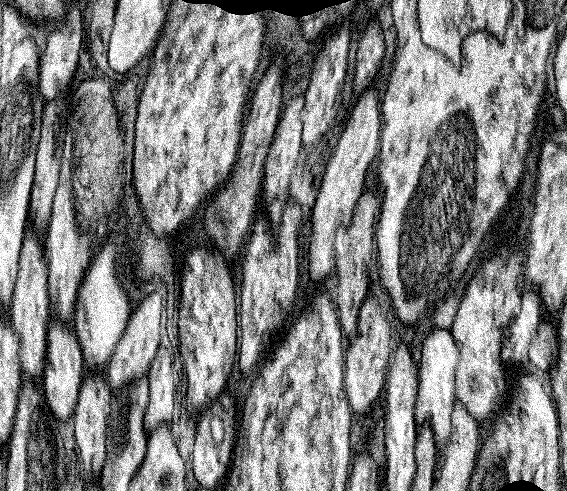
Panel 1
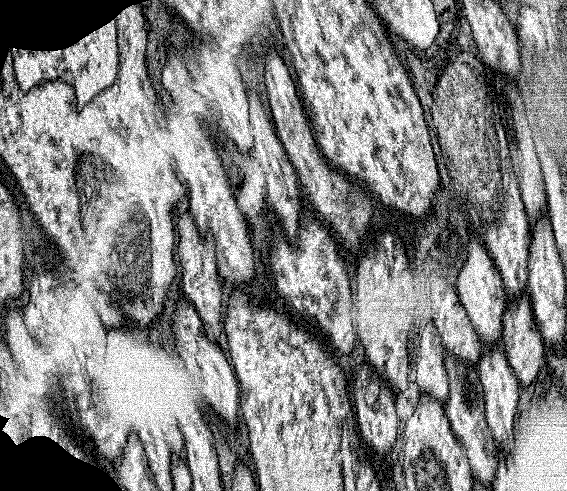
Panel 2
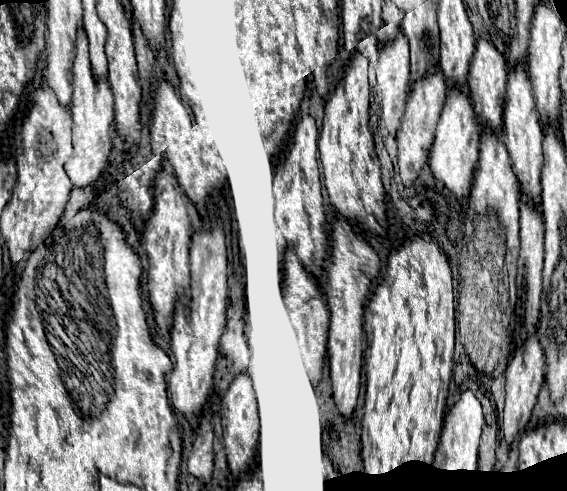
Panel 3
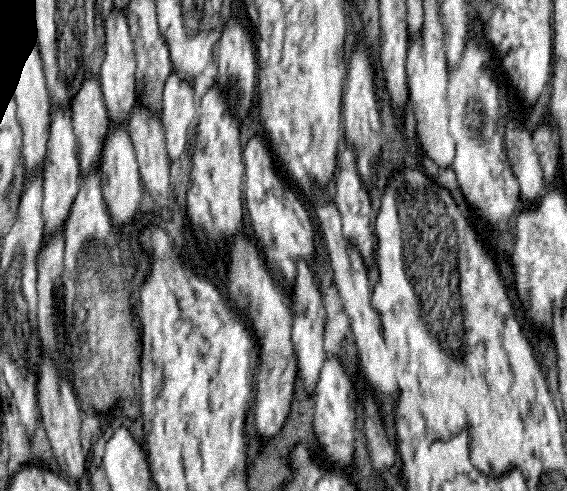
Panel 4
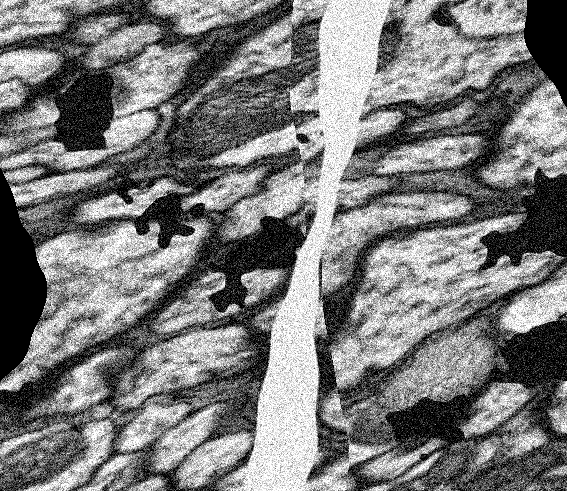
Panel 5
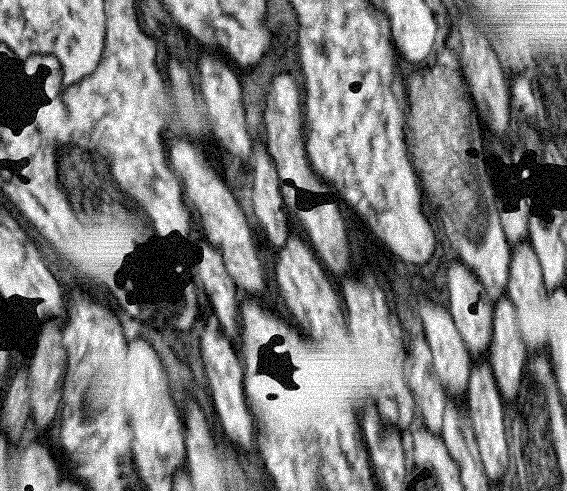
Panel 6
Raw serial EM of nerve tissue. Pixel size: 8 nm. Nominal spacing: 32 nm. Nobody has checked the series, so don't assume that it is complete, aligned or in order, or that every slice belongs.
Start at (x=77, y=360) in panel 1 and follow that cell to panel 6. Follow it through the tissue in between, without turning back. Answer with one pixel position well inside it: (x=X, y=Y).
(x=507, y=356)

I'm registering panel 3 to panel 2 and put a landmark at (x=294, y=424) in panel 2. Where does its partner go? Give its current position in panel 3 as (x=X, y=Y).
(x=278, y=44)

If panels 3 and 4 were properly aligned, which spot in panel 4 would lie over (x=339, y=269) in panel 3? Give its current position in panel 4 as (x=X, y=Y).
(x=269, y=293)

